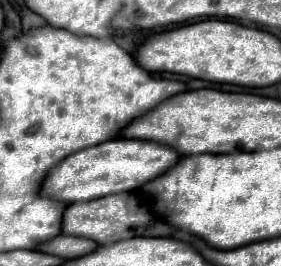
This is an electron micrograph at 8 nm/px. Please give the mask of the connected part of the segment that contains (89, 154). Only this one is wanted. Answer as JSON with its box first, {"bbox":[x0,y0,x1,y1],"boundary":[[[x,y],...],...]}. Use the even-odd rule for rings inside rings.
{"bbox":[40,137,178,203],"boundary":[[[118,137],[76,151],[66,159],[62,159],[44,177],[40,193],[56,201],[76,203],[76,201],[92,201],[120,191],[134,191],[142,187],[146,181],[162,175],[176,159],[178,153],[172,151],[168,145],[160,145],[156,141]]]}

